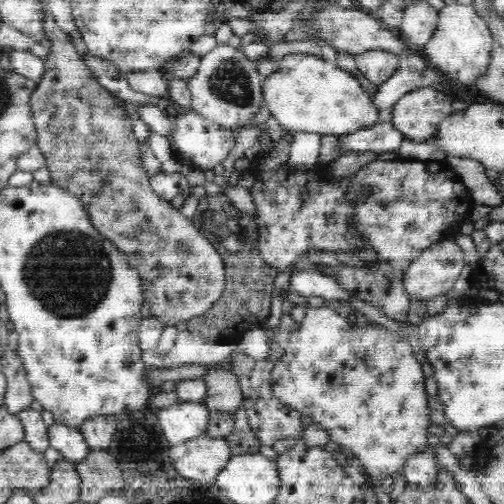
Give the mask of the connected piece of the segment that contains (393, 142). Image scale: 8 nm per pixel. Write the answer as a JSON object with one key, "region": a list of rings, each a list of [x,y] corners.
{"region":[[[391,122],[373,124],[361,131],[337,137],[337,147],[340,154],[350,152],[390,152],[398,150],[401,142],[406,138]]]}

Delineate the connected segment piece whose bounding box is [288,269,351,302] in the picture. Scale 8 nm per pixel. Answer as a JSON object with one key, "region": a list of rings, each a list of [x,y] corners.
{"region":[[[317,269],[291,273],[288,290],[296,291],[305,297],[321,296],[326,298],[326,300],[335,298],[346,302],[351,297],[333,277],[324,275]]]}

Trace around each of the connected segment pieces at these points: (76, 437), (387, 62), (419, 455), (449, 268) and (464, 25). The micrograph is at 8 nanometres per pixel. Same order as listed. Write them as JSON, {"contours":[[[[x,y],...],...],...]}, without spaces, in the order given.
{"contours":[[[[54,423],[49,427],[49,445],[73,463],[80,462],[92,450],[80,430]]],[[[382,49],[353,55],[357,68],[371,83],[384,83],[398,70],[402,56]]],[[[430,450],[410,454],[402,472],[406,482],[430,489],[431,482],[438,476],[438,465],[434,457]]],[[[446,239],[445,241],[434,243],[426,250],[422,250],[415,259],[411,260],[409,267],[403,273],[403,283],[406,292],[416,299],[430,299],[442,295],[448,296],[449,290],[454,286],[454,282],[458,280],[458,276],[460,276],[464,266],[466,266],[464,252],[456,243],[456,239]]],[[[455,2],[445,5],[439,11],[438,28],[422,46],[421,55],[430,66],[440,70],[448,78],[471,85],[486,72],[494,44],[492,33],[473,5]]]]}

